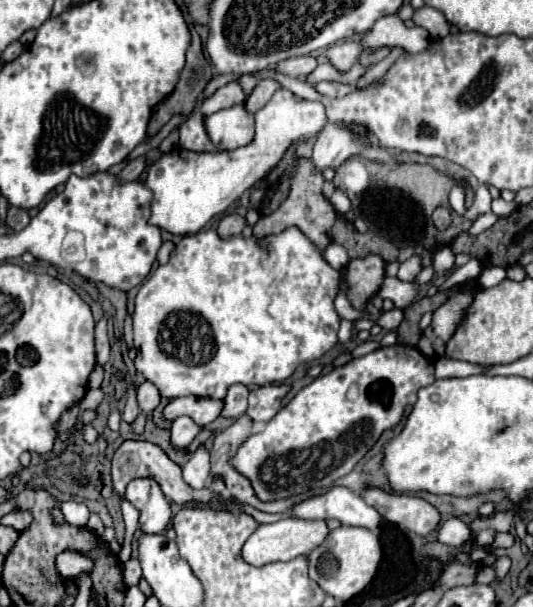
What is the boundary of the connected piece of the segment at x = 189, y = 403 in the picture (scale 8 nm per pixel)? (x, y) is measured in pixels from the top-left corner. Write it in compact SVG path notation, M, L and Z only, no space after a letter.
M177 397L167 403L163 409L163 417L167 421L175 421L181 415L191 417L197 425L207 425L219 417L219 409L223 409L223 401L215 399L199 399L199 397Z

